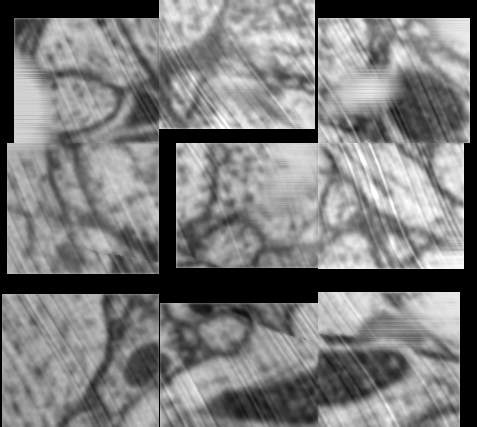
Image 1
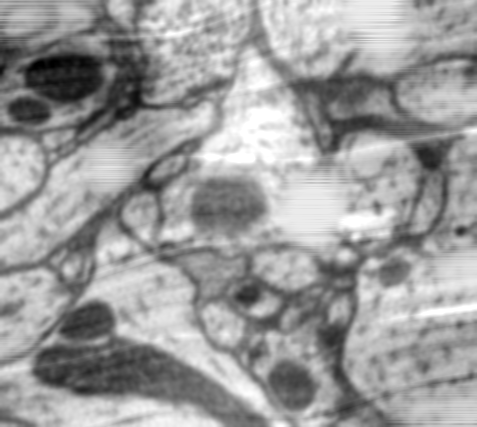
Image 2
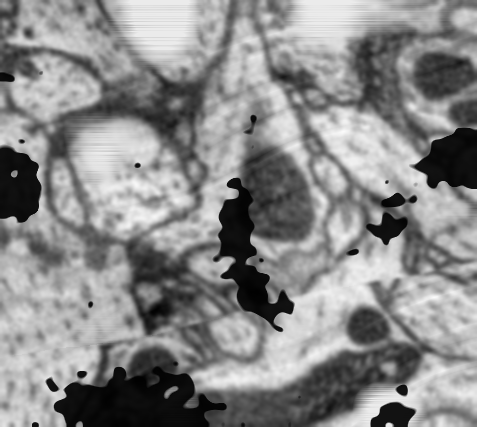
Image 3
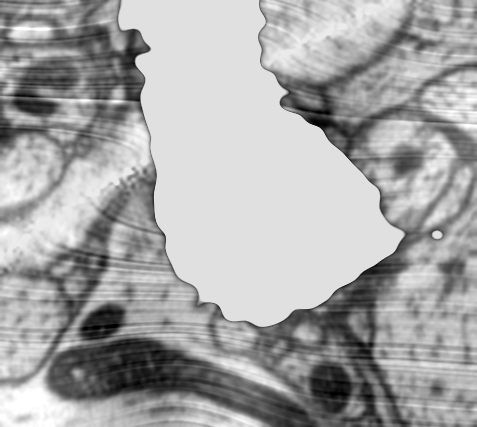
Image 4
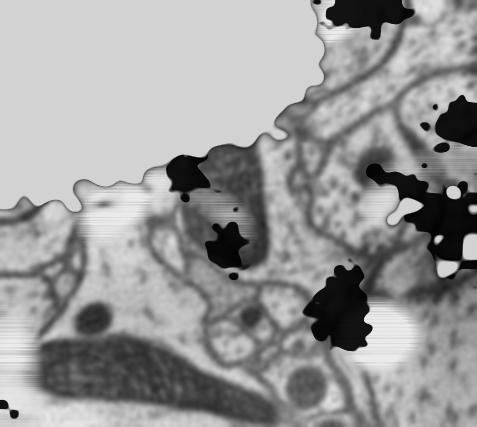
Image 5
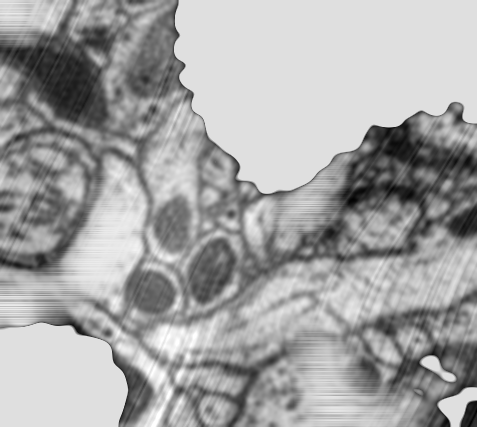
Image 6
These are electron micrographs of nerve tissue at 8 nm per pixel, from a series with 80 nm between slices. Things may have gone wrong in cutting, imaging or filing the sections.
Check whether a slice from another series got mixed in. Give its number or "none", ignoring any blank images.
6

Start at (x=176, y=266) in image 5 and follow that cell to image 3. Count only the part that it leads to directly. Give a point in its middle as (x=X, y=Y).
(x=345, y=222)

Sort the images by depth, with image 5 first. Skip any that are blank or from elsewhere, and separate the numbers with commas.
5, 4, 3, 2, 1

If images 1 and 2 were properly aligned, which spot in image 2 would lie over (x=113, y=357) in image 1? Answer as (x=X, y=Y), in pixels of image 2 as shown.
(x=330, y=368)

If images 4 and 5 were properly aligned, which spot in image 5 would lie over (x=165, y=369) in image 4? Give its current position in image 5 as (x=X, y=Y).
(x=181, y=385)

